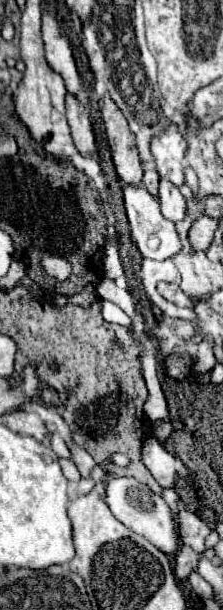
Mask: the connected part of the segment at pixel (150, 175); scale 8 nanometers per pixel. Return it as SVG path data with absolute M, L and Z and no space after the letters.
M145 169L145 173L143 173L143 185L145 185L153 195L157 195L157 183L159 183L157 171L155 171L155 169Z

